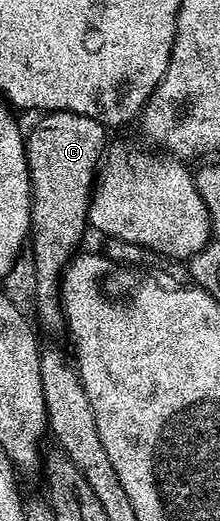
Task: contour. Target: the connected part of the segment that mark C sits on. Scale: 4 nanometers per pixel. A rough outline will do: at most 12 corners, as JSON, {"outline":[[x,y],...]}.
{"outline":[[49,111],[25,135],[38,326],[89,231],[108,128]]}

